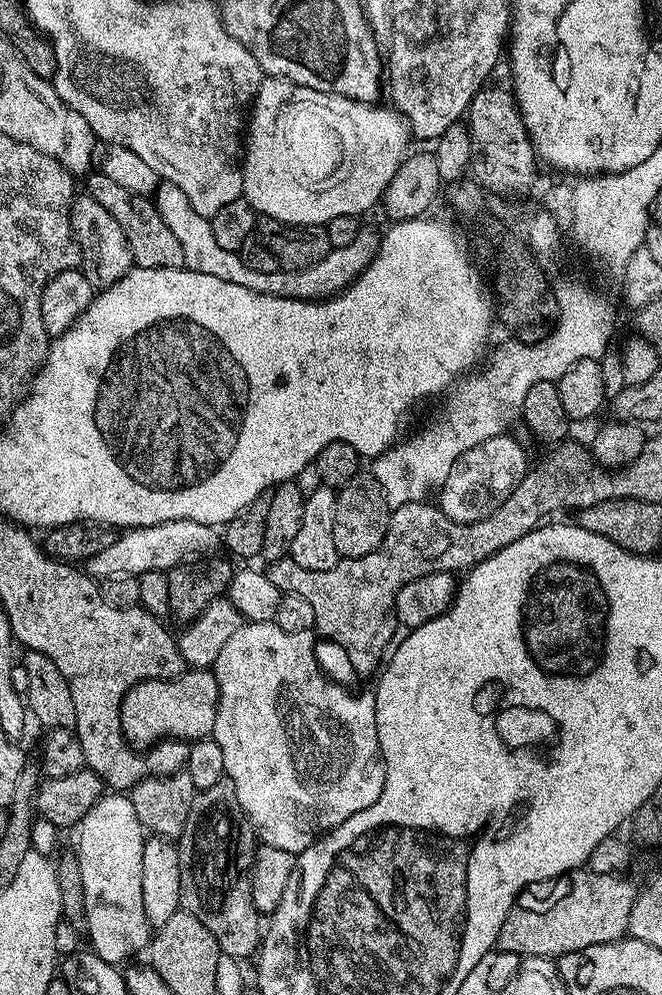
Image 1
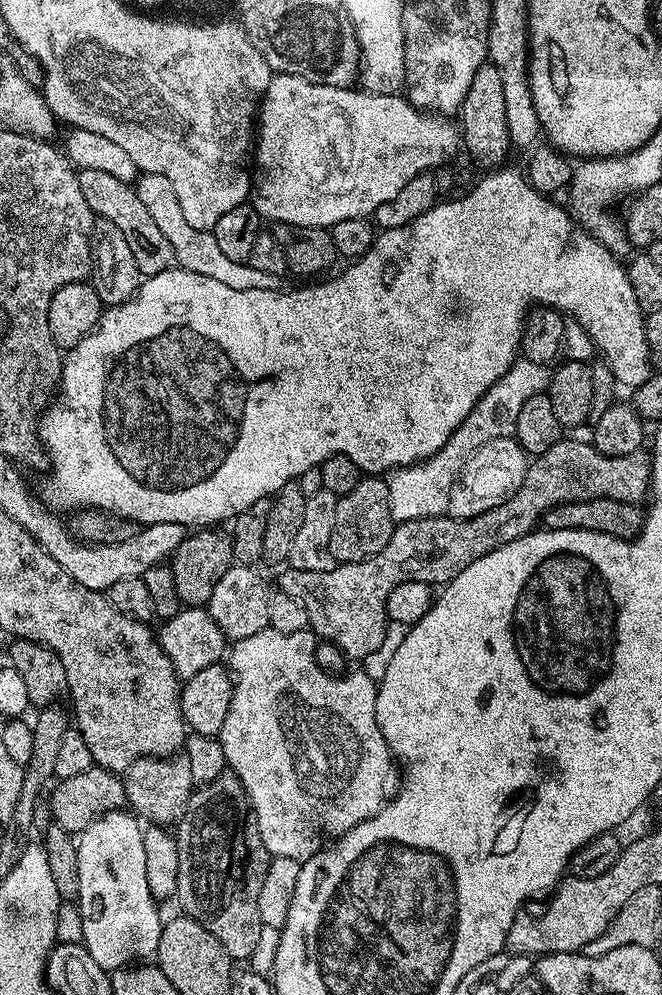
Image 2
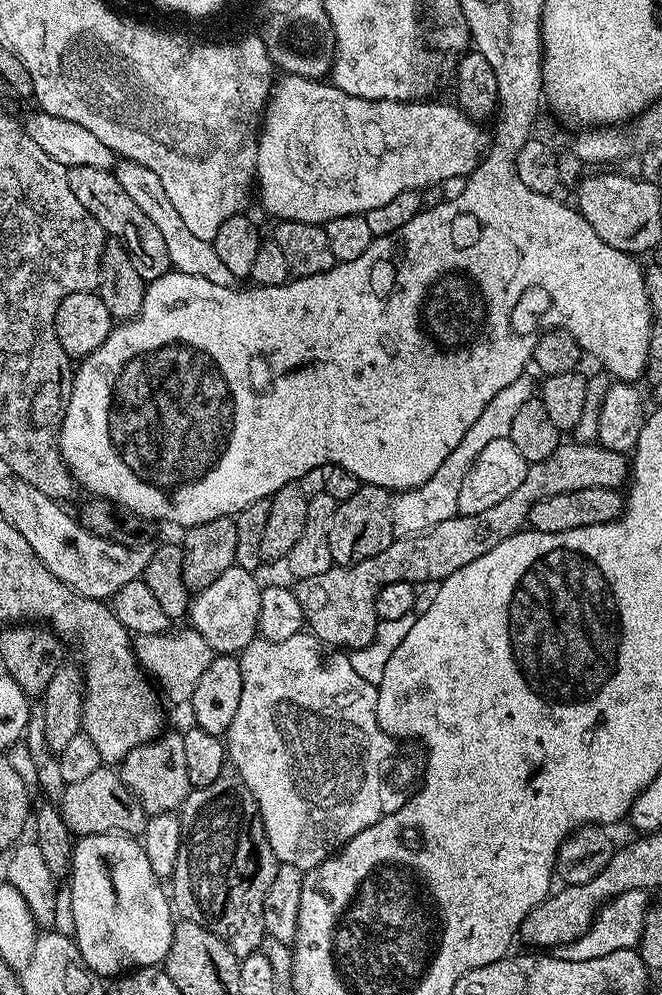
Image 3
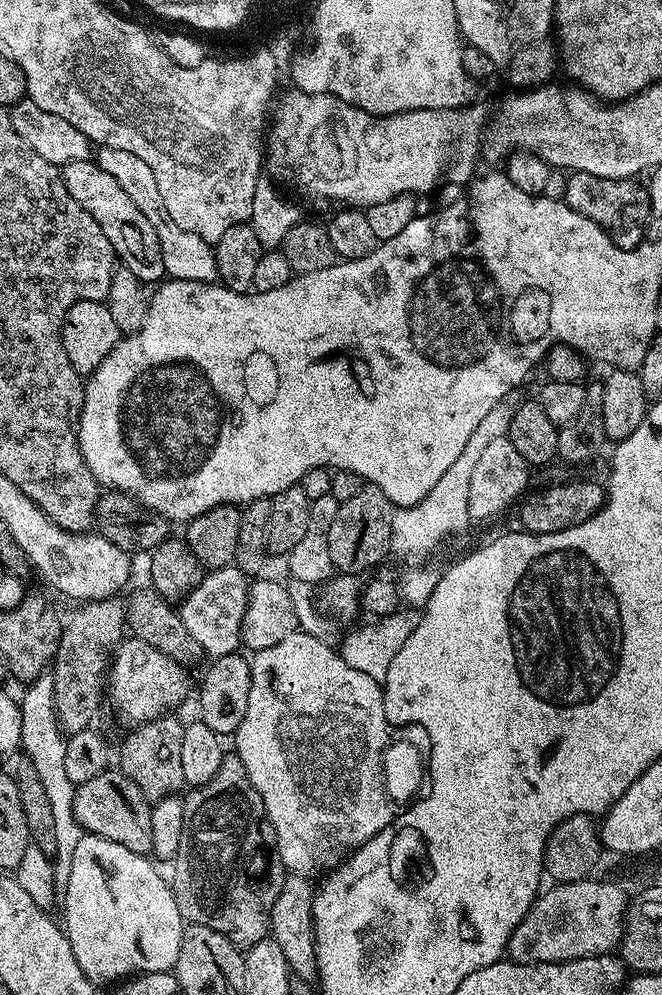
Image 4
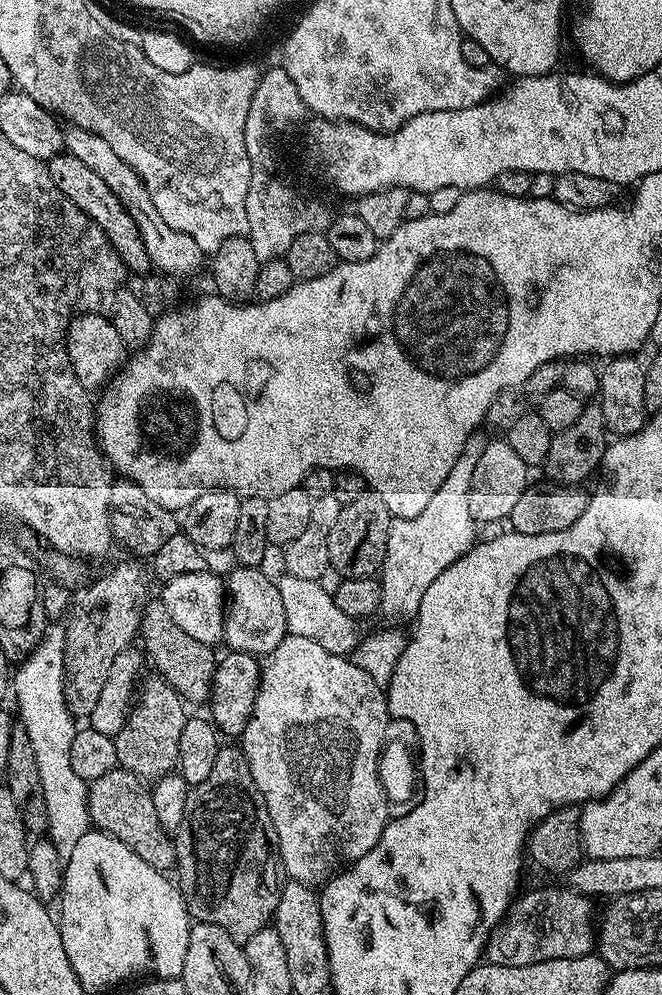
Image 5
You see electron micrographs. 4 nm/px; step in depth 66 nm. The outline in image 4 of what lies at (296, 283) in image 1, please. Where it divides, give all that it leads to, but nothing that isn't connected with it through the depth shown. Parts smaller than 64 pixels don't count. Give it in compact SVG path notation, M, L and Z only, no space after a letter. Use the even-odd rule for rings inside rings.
M101 147L95 153L94 159L98 166L102 166L102 170L106 170L106 174L118 180L118 186L122 186L126 194L130 194L134 206L138 206L138 210L142 210L142 214L150 218L150 226L154 226L162 248L165 273L173 280L213 283L218 277L215 247L206 243L202 238L198 238L198 234L190 234L182 230L170 219L162 206L162 194L158 194L158 182L154 182L154 173L150 171L150 166L146 166L146 162L138 158L138 154L130 154L130 150Z

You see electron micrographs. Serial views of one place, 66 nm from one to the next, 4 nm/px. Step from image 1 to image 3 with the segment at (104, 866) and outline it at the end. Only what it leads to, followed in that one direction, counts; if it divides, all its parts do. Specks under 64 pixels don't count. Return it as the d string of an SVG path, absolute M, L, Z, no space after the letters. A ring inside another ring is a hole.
M103 832L97 836L82 836L72 849L70 885L78 950L91 972L101 978L115 978L129 970L163 965L170 950L174 927L174 909L161 877L150 870L146 850L139 839Z

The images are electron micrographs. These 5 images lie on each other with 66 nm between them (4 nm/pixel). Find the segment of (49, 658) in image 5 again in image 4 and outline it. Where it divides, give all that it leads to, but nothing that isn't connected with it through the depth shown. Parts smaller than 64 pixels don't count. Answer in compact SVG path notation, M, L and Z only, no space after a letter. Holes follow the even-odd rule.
M44 673L31 681L24 696L20 698L20 713L22 714L21 747L37 768L38 778L45 787L46 798L53 808L55 850L52 853L54 901L62 906L69 894L71 867L78 843L84 835L83 828L74 818L73 798L76 786L70 782L66 773L65 742L66 738L57 724L57 714L54 710L54 684L51 673Z

